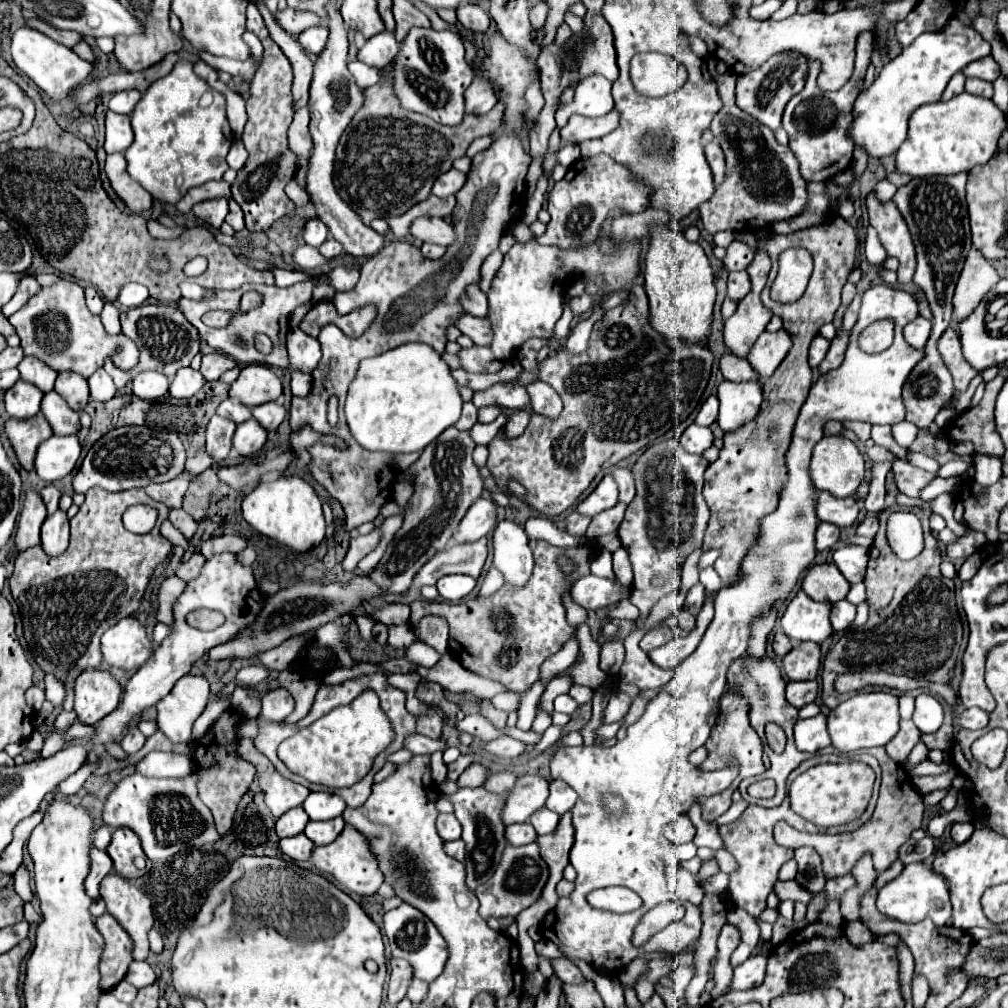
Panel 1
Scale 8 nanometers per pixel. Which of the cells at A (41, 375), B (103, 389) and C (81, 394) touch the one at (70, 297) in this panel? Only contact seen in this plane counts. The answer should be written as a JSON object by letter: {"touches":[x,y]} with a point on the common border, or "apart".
{"A":{"touches":[42,361]},"B":{"touches":[94,372]},"C":{"touches":[73,372]}}

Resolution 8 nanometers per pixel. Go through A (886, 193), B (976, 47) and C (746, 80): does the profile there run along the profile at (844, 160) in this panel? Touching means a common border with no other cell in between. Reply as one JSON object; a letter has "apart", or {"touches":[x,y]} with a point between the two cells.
{"A":"apart","B":{"touches":[853,121]},"C":{"touches":[794,94]}}

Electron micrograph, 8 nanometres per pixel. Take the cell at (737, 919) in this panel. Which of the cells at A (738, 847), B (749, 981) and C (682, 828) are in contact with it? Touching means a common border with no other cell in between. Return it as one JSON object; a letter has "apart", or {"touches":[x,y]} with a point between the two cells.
{"A":{"touches":[745,910]},"B":{"touches":[744,960]},"C":"apart"}

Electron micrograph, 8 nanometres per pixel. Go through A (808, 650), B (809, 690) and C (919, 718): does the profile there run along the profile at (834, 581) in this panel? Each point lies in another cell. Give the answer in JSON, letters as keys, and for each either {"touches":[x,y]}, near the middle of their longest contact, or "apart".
{"A":"apart","B":"apart","C":"apart"}

